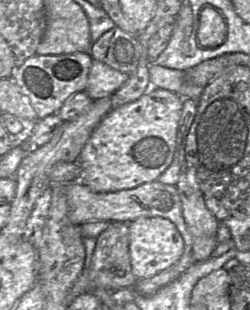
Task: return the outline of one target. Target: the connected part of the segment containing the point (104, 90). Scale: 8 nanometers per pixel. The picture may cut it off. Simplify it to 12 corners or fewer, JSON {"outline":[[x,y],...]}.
{"outline":[[93,60],[86,86],[92,100],[110,97],[129,75]]}

